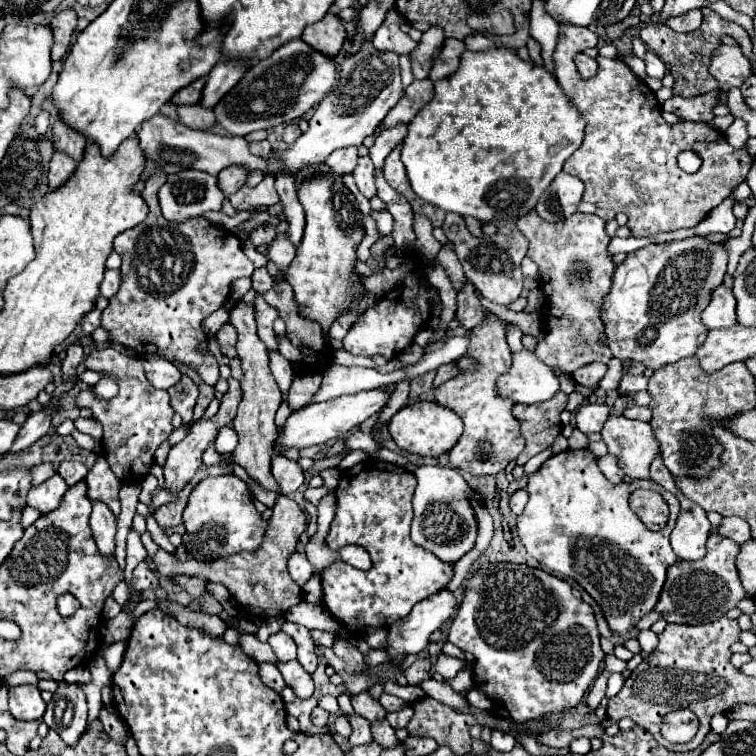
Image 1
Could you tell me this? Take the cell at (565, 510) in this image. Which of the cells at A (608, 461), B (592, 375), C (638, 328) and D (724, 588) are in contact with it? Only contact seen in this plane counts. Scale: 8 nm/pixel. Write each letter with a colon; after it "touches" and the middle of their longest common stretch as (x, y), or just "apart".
A: touches (605, 475)
B: apart
C: apart
D: touches (663, 584)

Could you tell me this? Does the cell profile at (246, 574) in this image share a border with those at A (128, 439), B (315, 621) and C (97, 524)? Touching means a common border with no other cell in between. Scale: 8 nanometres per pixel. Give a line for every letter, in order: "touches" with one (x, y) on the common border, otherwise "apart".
A: apart
B: touches (292, 607)
C: apart

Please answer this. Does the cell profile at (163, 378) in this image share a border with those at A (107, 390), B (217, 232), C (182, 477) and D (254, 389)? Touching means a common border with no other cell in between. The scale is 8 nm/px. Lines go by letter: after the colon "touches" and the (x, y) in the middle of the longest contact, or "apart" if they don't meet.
A: apart
B: touches (158, 356)
C: apart
D: apart

